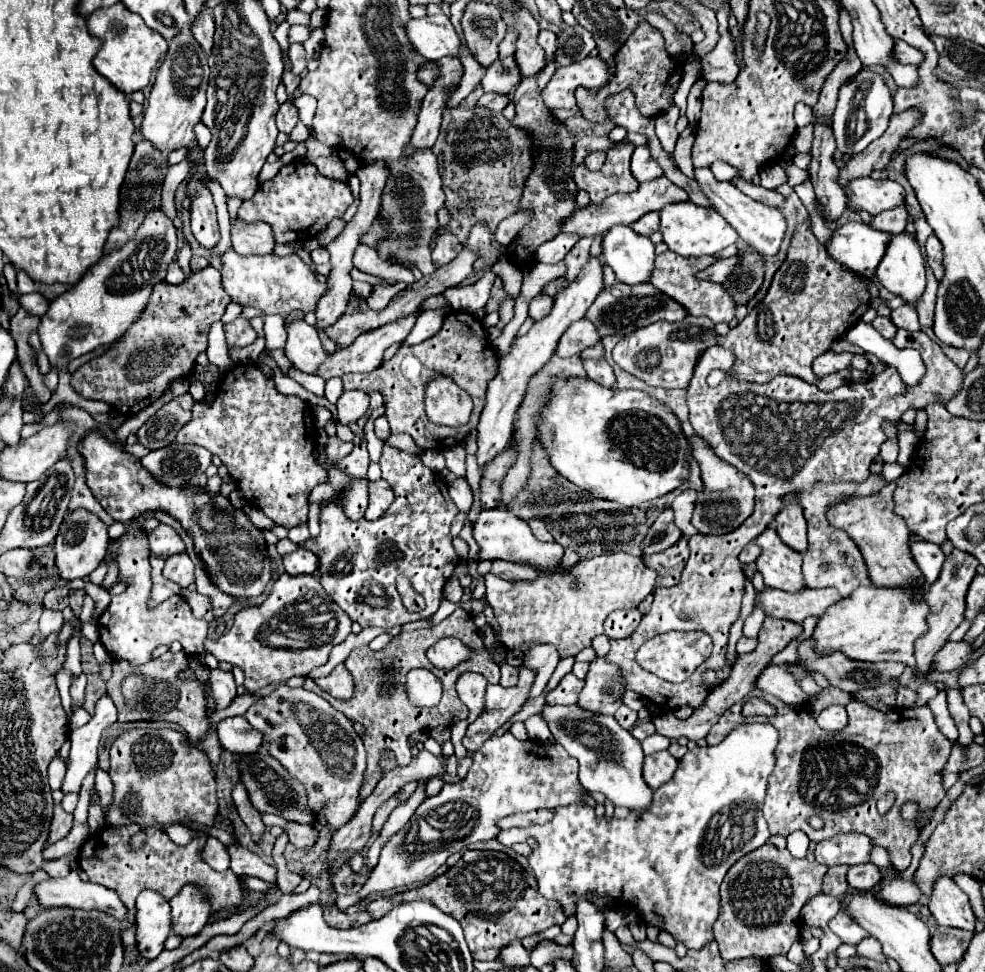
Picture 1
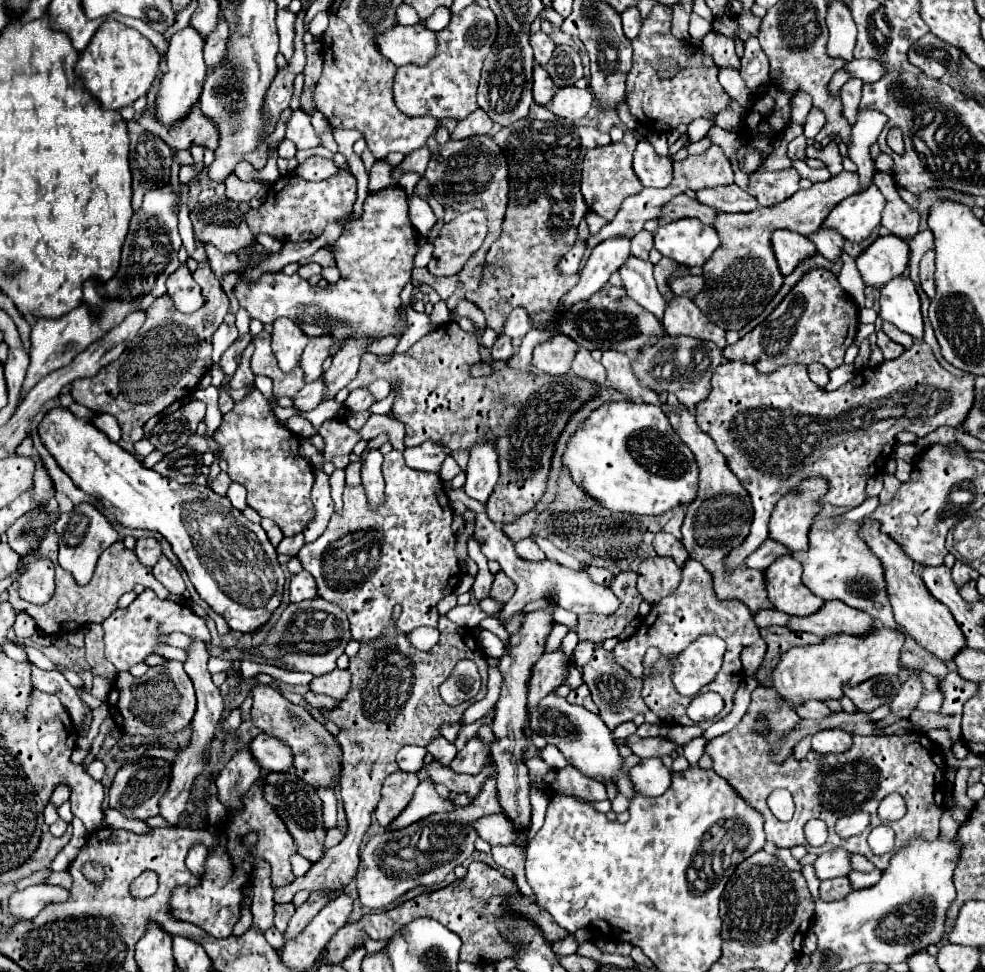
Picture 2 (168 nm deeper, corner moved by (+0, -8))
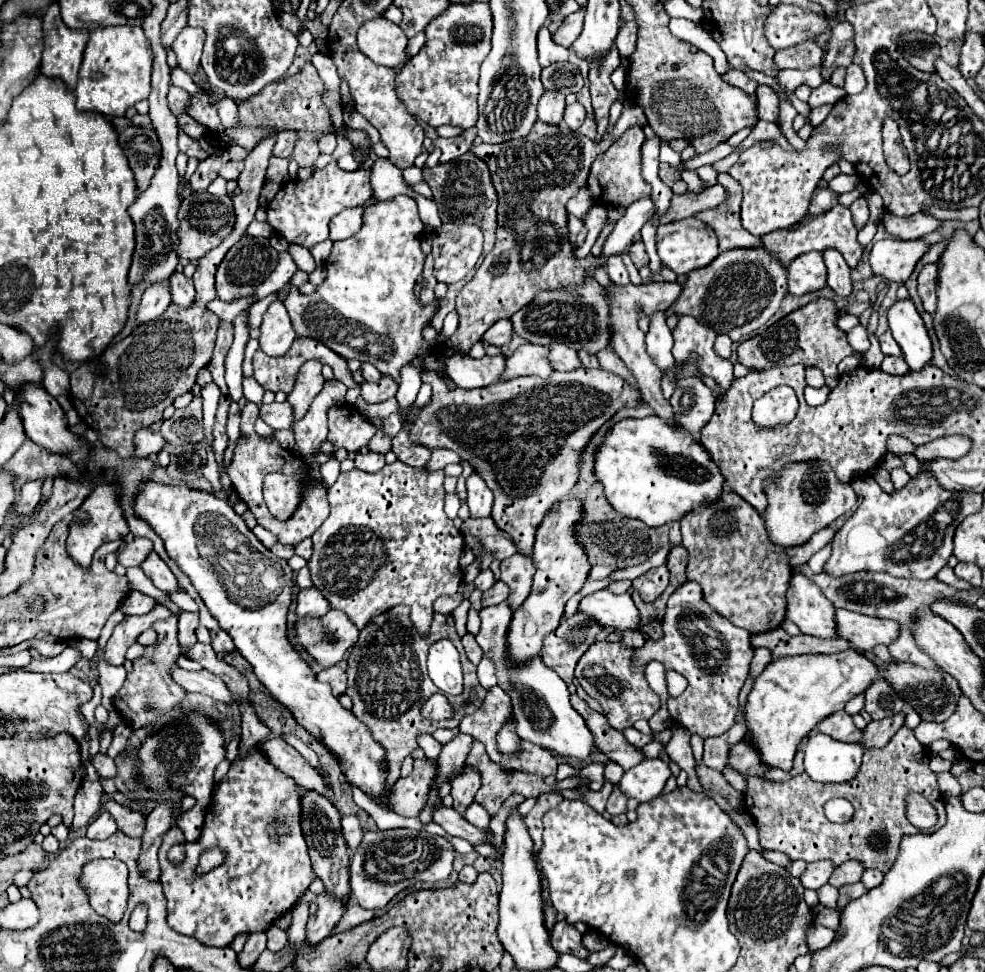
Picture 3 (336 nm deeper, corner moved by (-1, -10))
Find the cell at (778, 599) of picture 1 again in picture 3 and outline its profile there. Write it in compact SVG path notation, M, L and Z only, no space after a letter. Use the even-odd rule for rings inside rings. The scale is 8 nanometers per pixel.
M837 610L835 618L839 636L849 640L855 648L863 652L871 652L877 644L889 646L893 640L897 640L899 628L895 620L869 618L863 614L853 614L849 610Z

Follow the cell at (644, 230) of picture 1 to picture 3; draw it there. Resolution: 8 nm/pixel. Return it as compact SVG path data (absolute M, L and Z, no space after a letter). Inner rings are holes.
M637 240L637 242L629 248L629 258L633 260L633 264L635 264L637 268L643 268L643 266L649 264L649 258L647 258L647 252L645 252L645 246L643 246L641 240Z

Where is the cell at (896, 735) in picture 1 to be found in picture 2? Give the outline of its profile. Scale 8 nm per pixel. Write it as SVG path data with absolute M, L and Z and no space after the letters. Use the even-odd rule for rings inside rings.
M758 686L754 692L752 692L752 702L750 702L750 708L748 712L744 714L744 718L738 722L738 726L722 736L716 736L716 738L710 738L706 742L706 748L704 752L712 758L714 762L714 770L716 774L724 776L740 794L744 794L744 798L748 802L752 802L752 806L756 810L762 812L764 816L764 832L766 832L766 840L776 844L776 846L782 846L782 848L792 848L792 846L798 846L802 844L808 852L814 852L814 854L822 854L826 850L832 850L832 848L846 848L850 852L858 852L858 854L864 854L878 870L886 870L888 868L888 862L890 862L890 852L884 854L884 856L876 856L870 852L868 844L866 844L866 838L868 838L868 832L878 826L878 824L884 824L878 814L876 814L876 808L880 804L880 800L892 792L898 792L904 800L906 800L906 806L908 806L908 814L900 820L900 822L888 822L888 826L896 832L896 846L892 850L892 854L896 850L900 850L902 846L906 846L908 842L920 838L920 840L936 840L938 836L938 820L944 812L944 756L942 756L942 750L922 732L916 732L916 730L910 730L902 736L852 736L852 746L850 750L846 750L844 754L816 754L814 750L808 752L808 756L804 760L796 760L794 754L790 754L790 758L786 758L784 762L774 762L774 746L780 742L780 738L786 740L786 734L790 734L790 730L796 730L796 722L800 722L800 716L794 712L794 710L788 710L788 706L776 706L776 694L772 694L772 690L764 688L764 686ZM764 714L768 720L770 720L770 734L768 736L754 736L752 732L752 722ZM778 788L786 788L792 798L794 798L794 804L796 804L796 812L792 816L790 822L780 822L774 818L774 814L768 810L768 796L778 790ZM852 812L868 812L870 814L870 824L868 824L868 832L862 832L854 838L840 838L836 832L834 832L834 824L840 816L846 816L846 814L852 814ZM810 818L820 818L826 822L828 826L828 840L824 846L820 848L812 848L806 838L804 838L804 824L810 820Z

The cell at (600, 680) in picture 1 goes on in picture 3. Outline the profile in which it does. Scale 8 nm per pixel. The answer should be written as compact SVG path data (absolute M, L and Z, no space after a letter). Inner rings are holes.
M603 640L591 644L589 650L579 658L575 666L575 680L591 698L595 698L605 708L609 724L615 730L623 732L641 718L649 720L661 706L661 698L649 688L643 670L645 666L637 666L637 670L633 668L633 650L629 646Z

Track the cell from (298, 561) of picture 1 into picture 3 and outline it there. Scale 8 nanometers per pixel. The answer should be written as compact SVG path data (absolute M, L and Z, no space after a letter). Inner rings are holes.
M307 588L301 590L297 596L297 616L299 618L307 618L311 616L325 616L325 612L331 610L331 604L325 600L325 596L321 596L321 592L317 588Z

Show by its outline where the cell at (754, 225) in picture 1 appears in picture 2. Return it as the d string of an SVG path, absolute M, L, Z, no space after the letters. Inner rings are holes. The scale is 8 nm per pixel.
M774 230L772 248L774 248L774 256L778 260L780 272L784 276L790 274L798 266L800 260L804 260L816 252L816 246L806 236L796 234L792 230Z

